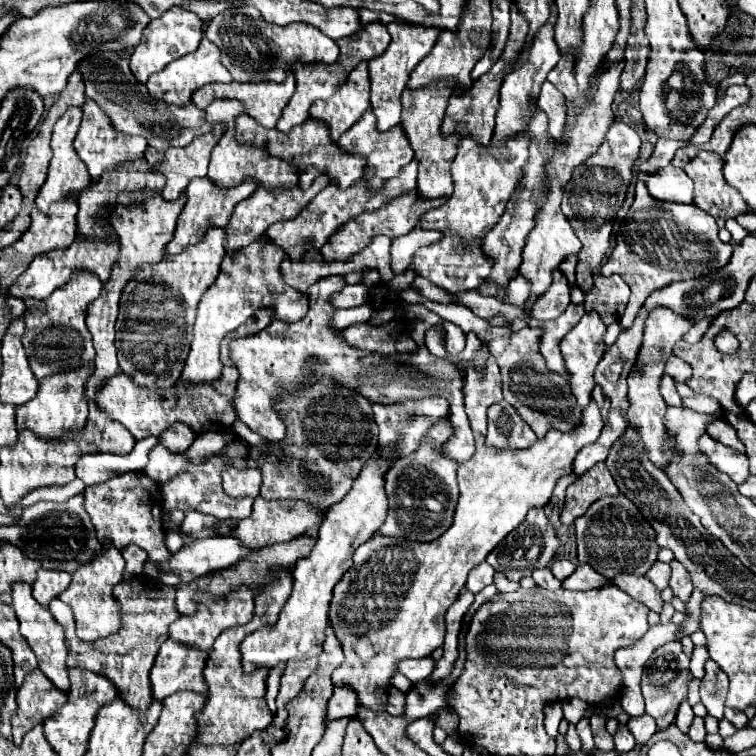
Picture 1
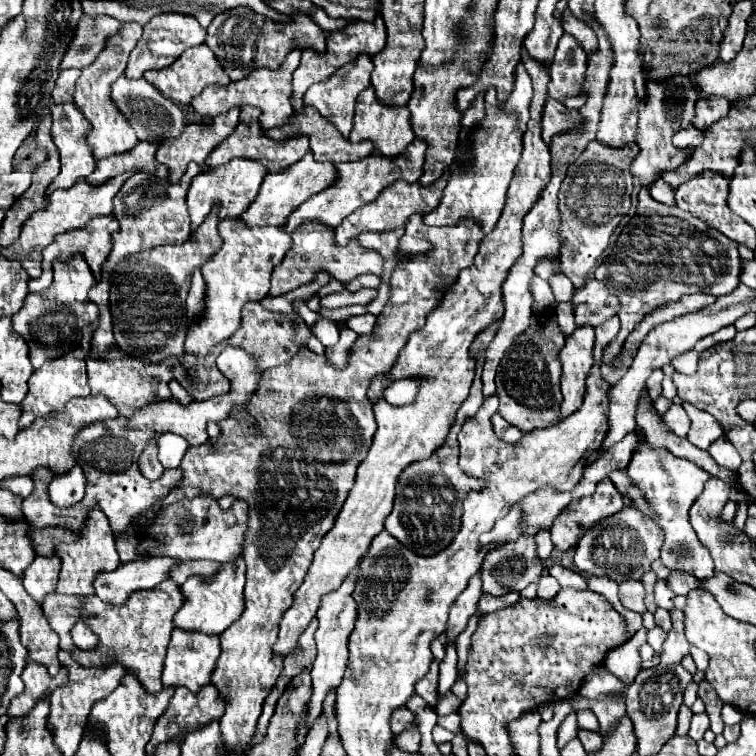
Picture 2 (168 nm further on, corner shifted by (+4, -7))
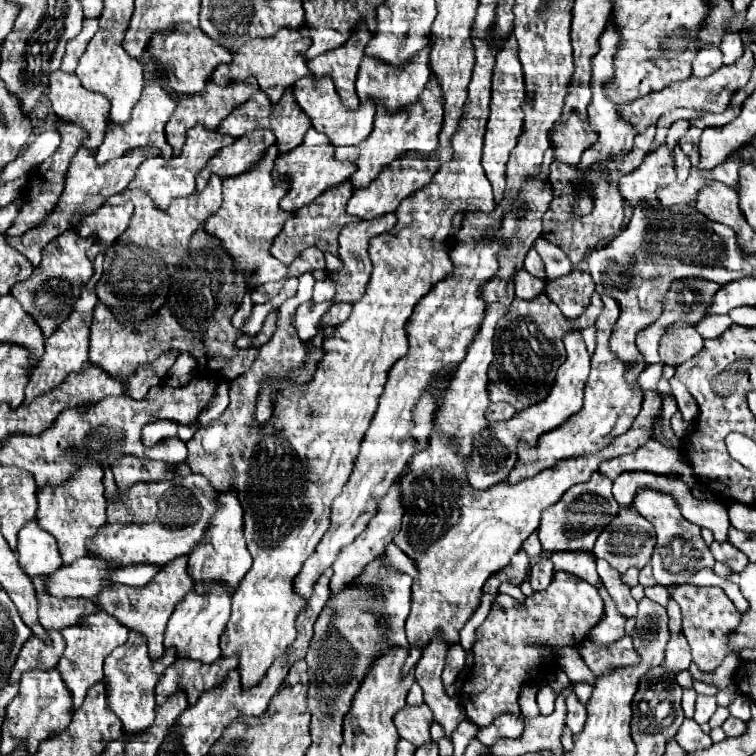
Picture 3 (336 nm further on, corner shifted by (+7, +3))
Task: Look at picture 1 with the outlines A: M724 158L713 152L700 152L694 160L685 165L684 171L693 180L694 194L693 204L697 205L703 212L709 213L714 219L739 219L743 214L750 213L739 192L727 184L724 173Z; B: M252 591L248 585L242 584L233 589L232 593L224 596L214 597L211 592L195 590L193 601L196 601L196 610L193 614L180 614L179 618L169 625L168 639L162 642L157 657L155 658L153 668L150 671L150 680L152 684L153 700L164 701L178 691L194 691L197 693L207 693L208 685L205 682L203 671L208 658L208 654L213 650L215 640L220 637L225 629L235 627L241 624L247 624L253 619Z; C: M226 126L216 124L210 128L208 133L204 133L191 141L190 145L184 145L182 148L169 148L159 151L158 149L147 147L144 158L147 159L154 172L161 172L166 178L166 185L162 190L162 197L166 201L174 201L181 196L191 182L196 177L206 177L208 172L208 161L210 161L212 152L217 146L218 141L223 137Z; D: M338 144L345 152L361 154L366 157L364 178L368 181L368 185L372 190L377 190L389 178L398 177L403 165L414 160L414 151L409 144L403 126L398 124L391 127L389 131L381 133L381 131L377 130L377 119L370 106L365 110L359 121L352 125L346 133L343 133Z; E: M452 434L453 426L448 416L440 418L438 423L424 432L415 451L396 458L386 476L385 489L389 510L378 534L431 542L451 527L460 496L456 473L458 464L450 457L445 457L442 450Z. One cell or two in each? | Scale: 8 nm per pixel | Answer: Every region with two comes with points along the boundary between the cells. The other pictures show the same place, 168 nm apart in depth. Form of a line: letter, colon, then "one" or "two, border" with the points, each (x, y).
A: one
B: two, border (168, 638), (170, 637), (184, 644), (193, 645), (208, 653)
C: one
D: one
E: one

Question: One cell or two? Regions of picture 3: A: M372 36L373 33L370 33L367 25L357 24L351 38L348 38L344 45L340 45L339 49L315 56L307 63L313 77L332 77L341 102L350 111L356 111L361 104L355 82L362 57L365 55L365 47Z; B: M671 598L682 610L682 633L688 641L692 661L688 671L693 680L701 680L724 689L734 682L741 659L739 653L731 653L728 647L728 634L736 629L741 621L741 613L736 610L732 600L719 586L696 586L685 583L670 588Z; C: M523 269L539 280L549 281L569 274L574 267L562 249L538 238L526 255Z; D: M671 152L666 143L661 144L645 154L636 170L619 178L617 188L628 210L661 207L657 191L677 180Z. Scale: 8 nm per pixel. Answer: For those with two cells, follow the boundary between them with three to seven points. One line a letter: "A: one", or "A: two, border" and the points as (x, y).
A: one
B: two, border (730, 653), (715, 668), (709, 671), (704, 671), (693, 663)
C: two, border (533, 246), (543, 261), (547, 280)
D: one

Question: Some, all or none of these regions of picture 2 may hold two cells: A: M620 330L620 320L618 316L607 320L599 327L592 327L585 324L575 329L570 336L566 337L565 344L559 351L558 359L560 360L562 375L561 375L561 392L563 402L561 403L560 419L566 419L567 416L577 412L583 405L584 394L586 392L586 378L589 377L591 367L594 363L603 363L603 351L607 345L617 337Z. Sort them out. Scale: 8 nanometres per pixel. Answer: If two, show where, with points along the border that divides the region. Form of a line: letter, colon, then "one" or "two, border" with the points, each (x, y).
A: two, border (594, 327), (592, 354), (595, 362)

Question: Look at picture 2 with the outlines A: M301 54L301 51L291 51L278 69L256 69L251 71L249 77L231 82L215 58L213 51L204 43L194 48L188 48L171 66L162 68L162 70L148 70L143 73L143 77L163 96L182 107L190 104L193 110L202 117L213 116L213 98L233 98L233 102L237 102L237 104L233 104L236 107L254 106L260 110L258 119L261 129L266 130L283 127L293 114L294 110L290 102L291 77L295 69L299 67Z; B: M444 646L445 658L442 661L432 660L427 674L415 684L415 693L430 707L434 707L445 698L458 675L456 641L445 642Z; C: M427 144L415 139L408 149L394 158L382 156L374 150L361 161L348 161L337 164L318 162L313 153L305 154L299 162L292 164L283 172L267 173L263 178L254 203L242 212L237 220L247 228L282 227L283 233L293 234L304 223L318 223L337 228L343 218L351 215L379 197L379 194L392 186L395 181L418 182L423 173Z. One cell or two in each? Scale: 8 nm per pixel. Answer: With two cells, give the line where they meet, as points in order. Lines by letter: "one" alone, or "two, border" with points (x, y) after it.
A: two, border (230, 82), (226, 85), (207, 85), (190, 100), (190, 103)
B: two, border (440, 661), (437, 665), (437, 699), (439, 701)
C: two, border (334, 164), (337, 172), (334, 181), (301, 203), (286, 218), (282, 227)

